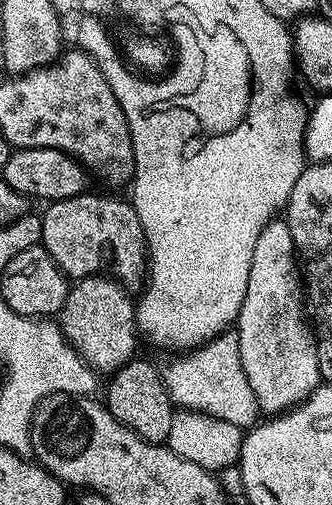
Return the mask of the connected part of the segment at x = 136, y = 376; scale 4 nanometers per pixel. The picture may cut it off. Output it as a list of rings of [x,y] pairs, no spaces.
[[[132,359],[110,374],[105,404],[107,410],[138,437],[151,445],[162,445],[169,435],[169,427],[173,427],[176,410],[163,384],[162,372],[158,368],[154,369],[149,362],[139,360]]]

